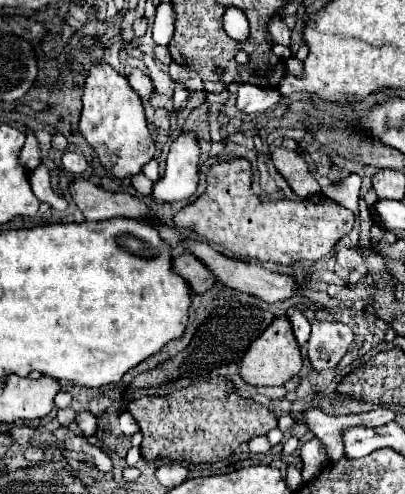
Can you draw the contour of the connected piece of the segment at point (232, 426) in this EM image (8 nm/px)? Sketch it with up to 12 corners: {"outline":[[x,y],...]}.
{"outline":[[226,378],[128,412],[146,462],[226,460],[276,414]]}

